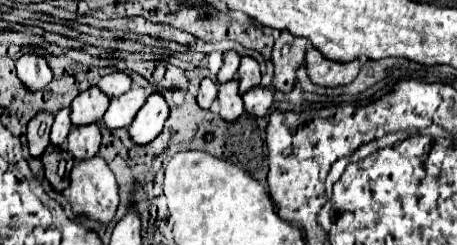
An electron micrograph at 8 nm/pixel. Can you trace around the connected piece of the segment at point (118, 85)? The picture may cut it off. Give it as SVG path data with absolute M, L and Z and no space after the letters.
M114 71L114 73L108 73L100 79L98 87L108 95L108 97L116 97L116 95L122 95L130 89L132 85L132 79L124 73L124 71Z

